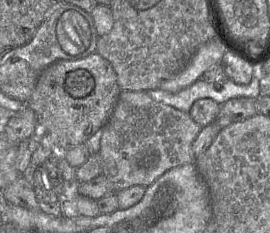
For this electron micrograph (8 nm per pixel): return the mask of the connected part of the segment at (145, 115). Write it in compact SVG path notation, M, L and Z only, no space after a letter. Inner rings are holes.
M122 90L108 122L99 133L98 155L102 163L102 174L121 191L131 186L148 187L166 171L184 164L195 162L192 144L202 127L189 113L172 106L154 101L145 91Z

